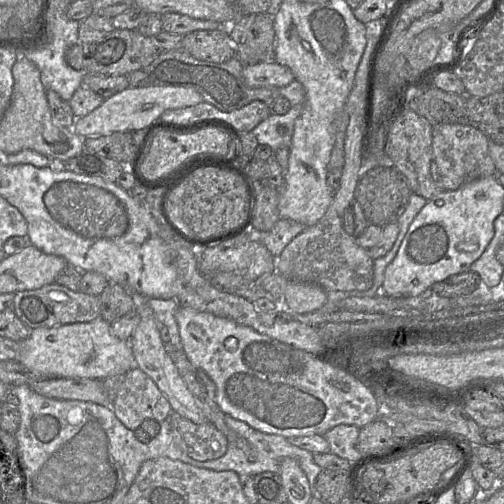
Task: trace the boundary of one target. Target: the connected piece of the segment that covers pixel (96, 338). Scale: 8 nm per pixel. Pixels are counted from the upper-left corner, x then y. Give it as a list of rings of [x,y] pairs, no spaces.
[[[102,317],[90,322],[64,324],[54,327],[30,329],[29,336],[20,341],[18,362],[28,369],[42,373],[48,378],[82,377],[104,379],[127,374],[137,368],[129,341],[115,337],[110,323]]]

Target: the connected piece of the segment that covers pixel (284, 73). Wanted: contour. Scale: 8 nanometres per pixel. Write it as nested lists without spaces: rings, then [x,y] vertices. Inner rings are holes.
[[[276,61],[244,65],[242,76],[245,84],[251,88],[282,88],[295,80],[292,71]]]

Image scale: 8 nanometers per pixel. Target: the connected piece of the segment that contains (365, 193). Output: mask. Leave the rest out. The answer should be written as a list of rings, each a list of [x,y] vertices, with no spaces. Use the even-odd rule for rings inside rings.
[[[385,161],[385,164],[362,174],[355,190],[355,199],[368,222],[383,228],[398,221],[408,206],[411,194],[407,178]]]

